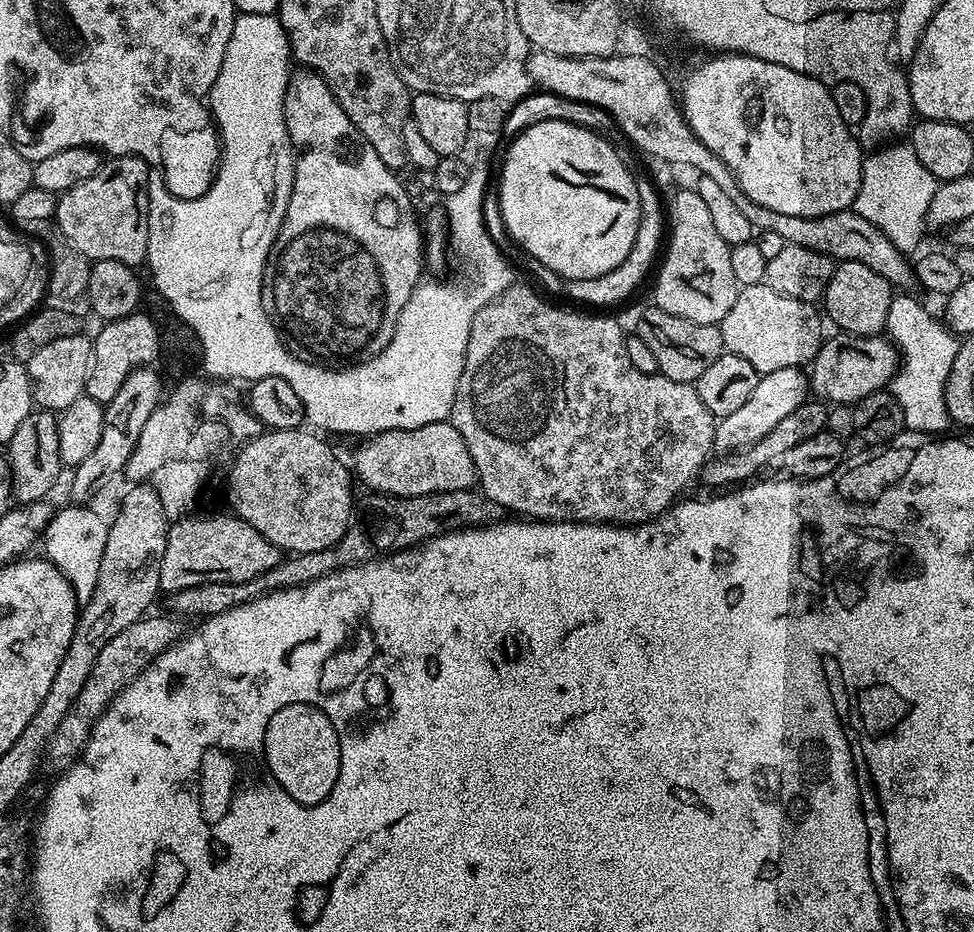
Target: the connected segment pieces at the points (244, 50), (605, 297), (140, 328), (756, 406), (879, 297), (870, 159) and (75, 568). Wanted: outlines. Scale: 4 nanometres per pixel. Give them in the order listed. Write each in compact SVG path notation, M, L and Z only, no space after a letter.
M237 15L234 34L230 34L230 42L226 46L226 58L222 58L222 70L218 70L218 78L214 78L214 86L207 98L222 141L222 159L216 178L212 181L212 189L193 200L182 200L168 191L159 171L152 170L148 173L146 268L152 271L155 291L168 301L176 317L185 320L194 330L196 339L200 341L202 364L204 360L204 368L209 372L209 377L224 382L251 382L267 376L282 378L290 382L290 386L294 386L294 394L298 394L307 423L313 429L325 433L353 432L359 438L367 438L377 432L414 430L428 423L447 421L452 415L452 403L458 382L462 378L466 346L470 342L470 326L482 306L486 306L491 300L497 300L514 283L512 268L508 265L507 258L500 253L501 245L492 240L484 222L488 164L484 160L473 159L466 183L459 188L458 194L450 194L443 201L444 208L448 211L446 228L450 233L450 248L451 251L452 248L456 251L457 258L464 260L468 267L468 284L436 280L433 284L424 282L417 286L410 302L402 306L394 338L390 338L387 348L383 348L377 356L351 366L325 366L301 358L282 339L279 327L268 315L262 302L264 267L284 221L292 193L292 179L296 173L292 143L284 121L284 91L288 89L290 75L288 60L290 61L288 33L275 15Z
M642 174L636 176L636 185L638 186L638 198L644 196L644 199L640 201L640 215L644 218L644 228L638 228L638 234L634 234L634 246L630 254L626 254L626 258L622 258L622 263L614 266L610 274L602 274L593 280L570 280L563 285L565 294L580 303L577 305L593 304L596 307L593 309L608 310L611 304L622 303L647 278L648 271L650 271L650 276L657 263L658 253L661 251L662 241L666 236L666 208L662 200L660 204L660 196L656 193L655 186Z
M137 310L126 318L109 320L103 327L92 340L92 365L84 391L87 396L106 406L114 398L114 394L122 390L126 378L136 368L151 365L152 359L161 355L162 349L160 332L147 311Z
M803 367L763 373L758 386L754 386L754 391L750 398L746 398L743 406L738 406L734 414L719 417L716 425L715 451L720 454L731 454L742 452L751 444L756 444L762 438L766 438L766 434L770 434L770 430L774 430L774 426L782 422L782 418L787 418L793 410L798 410L798 406L802 406L809 396L810 380Z
M841 260L826 286L822 297L823 311L837 324L841 333L849 336L879 336L887 326L887 315L894 297L893 285L857 260Z
M900 142L877 147L864 156L854 210L866 218L866 222L874 222L874 226L878 226L878 230L882 230L882 234L886 234L886 238L890 238L900 252L912 254L926 233L930 202L938 182L934 174L930 174L930 170L918 162L918 154L914 154L911 143L896 143Z
M74 506L55 513L44 528L43 555L63 572L76 595L77 605L83 606L98 586L98 566L102 566L102 550L106 550L109 521L103 520L90 506Z

